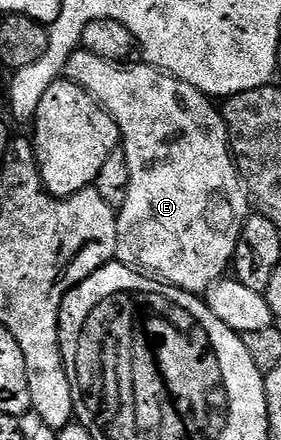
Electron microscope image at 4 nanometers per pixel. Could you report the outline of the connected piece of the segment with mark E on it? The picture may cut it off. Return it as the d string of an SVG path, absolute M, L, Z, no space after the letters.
M81 47L64 68L64 77L85 89L116 120L126 163L130 163L130 191L116 219L115 260L151 281L204 295L233 264L242 227L250 216L248 191L228 145L224 114L212 106L213 98L153 65L136 64L111 65Z

